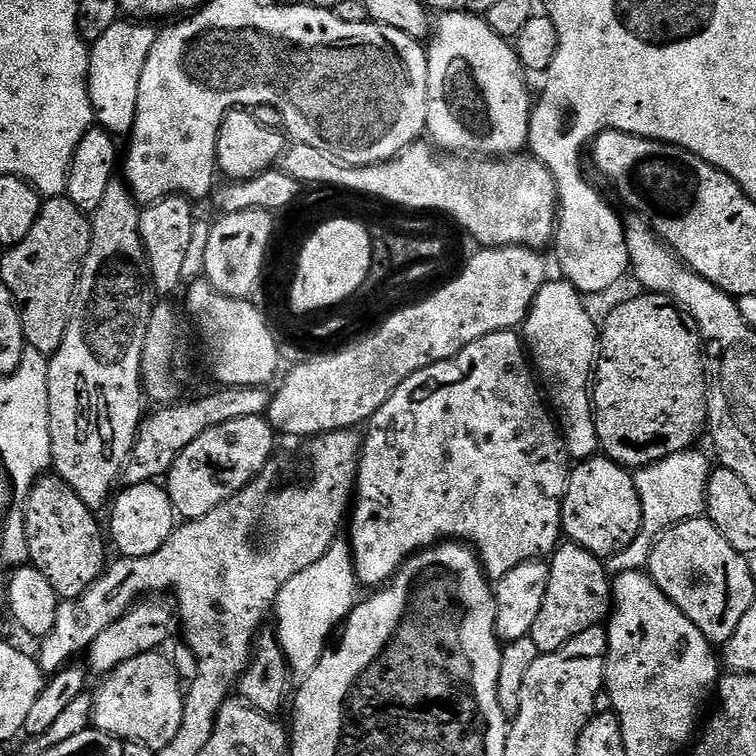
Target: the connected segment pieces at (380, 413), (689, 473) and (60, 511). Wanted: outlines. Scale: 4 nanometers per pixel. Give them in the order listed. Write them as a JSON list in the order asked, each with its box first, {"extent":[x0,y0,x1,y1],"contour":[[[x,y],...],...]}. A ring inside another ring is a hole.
[{"extent":[350,331,570,590],"contour":[[[515,331],[486,334],[486,338],[470,342],[470,346],[463,348],[454,358],[426,366],[418,370],[418,374],[406,378],[406,382],[402,382],[398,390],[394,390],[394,394],[390,394],[390,398],[386,398],[384,405],[373,414],[366,425],[366,431],[362,436],[360,471],[354,489],[354,507],[350,512],[350,543],[357,581],[363,587],[365,584],[368,590],[376,590],[387,584],[409,556],[414,556],[423,549],[433,548],[441,541],[463,542],[471,546],[480,558],[484,575],[492,582],[506,578],[506,574],[510,574],[514,566],[522,566],[522,562],[551,557],[561,543],[562,506],[570,475],[568,447],[538,387],[533,365],[526,355],[526,345]]]},{"extent":[606,451,714,573],"contour":[[[696,451],[672,454],[670,458],[662,458],[635,473],[638,498],[642,502],[642,526],[638,538],[634,538],[630,546],[626,546],[617,556],[607,561],[606,567],[609,573],[641,571],[642,566],[647,565],[652,548],[656,545],[656,539],[667,528],[697,519],[705,511],[706,486],[714,464]]]},{"extent":[24,474,106,600],"contour":[[[45,474],[36,481],[24,506],[31,567],[37,568],[46,578],[46,582],[54,586],[60,600],[78,598],[104,573],[106,567],[104,540],[100,537],[99,526],[96,525],[97,513],[86,507],[82,498],[78,498],[78,494],[70,490],[67,482],[55,474]]]}]

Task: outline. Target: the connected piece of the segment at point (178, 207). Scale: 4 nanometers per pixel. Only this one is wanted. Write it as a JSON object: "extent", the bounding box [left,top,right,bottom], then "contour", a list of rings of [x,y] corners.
{"extent":[140,196,194,297],"contour":[[[167,196],[157,204],[147,205],[140,213],[140,233],[144,243],[144,253],[148,255],[150,284],[157,297],[171,297],[168,295],[178,291],[185,283],[182,278],[182,265],[194,230],[192,208],[194,208],[193,201],[186,196]]]}

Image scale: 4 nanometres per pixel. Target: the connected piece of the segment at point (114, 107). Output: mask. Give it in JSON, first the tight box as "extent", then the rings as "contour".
{"extent":[88,22,158,137],"contour":[[[117,22],[91,45],[88,54],[88,93],[92,109],[96,112],[95,123],[112,133],[113,137],[127,137],[134,126],[136,107],[138,106],[138,82],[142,82],[142,66],[150,58],[150,50],[158,35],[157,29],[148,22]]]}

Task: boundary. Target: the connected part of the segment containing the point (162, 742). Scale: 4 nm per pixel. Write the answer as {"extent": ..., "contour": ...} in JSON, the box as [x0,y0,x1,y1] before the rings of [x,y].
{"extent":[92,651,185,754],"contour":[[[163,651],[138,654],[138,658],[119,664],[103,680],[104,685],[94,692],[92,702],[92,724],[97,730],[121,742],[142,742],[154,754],[174,742],[174,734],[182,726],[185,689],[171,659]]]}

